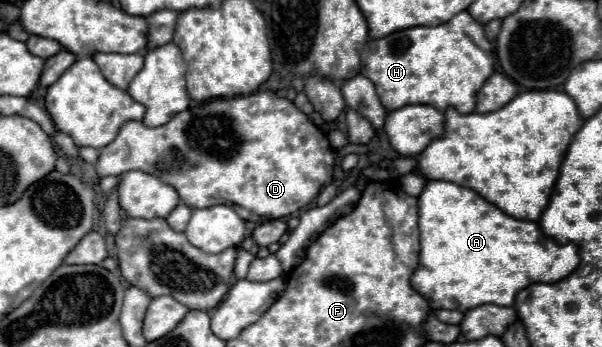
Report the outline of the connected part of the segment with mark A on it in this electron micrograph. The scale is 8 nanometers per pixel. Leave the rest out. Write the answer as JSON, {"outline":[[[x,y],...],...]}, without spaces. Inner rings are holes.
{"outline":[[[428,181],[424,191],[418,197],[420,207],[420,263],[412,273],[412,287],[424,295],[432,311],[438,309],[456,309],[468,311],[486,303],[494,305],[512,305],[520,289],[532,283],[556,283],[568,277],[580,263],[576,245],[560,245],[548,239],[538,223],[522,221],[506,215],[496,205],[482,199],[472,189],[460,187],[450,181]]]}

